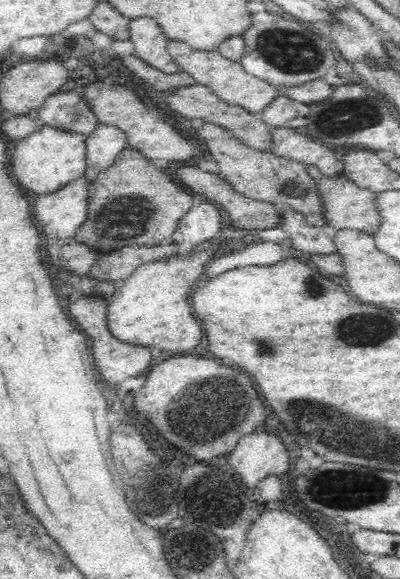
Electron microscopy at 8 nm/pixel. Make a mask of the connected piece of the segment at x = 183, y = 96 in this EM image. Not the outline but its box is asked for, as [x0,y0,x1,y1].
[167,84,273,151]

